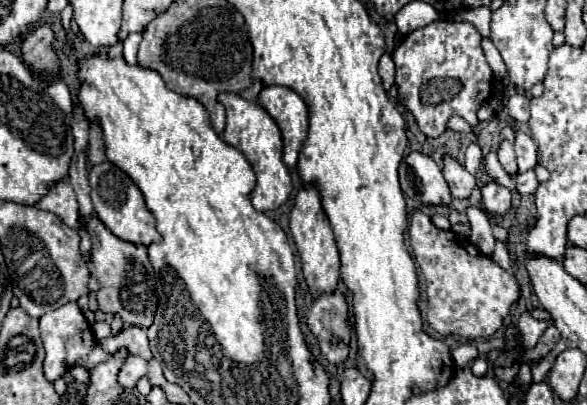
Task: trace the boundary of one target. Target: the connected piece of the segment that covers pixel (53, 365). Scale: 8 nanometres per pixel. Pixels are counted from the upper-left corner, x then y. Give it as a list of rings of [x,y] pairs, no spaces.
[[[69,302],[53,312],[43,314],[39,318],[39,330],[41,330],[41,340],[43,340],[43,346],[47,352],[43,370],[45,370],[45,378],[51,382],[55,382],[59,376],[63,376],[73,366],[83,366],[85,370],[93,370],[97,364],[105,362],[113,356],[111,352],[105,352],[99,346],[91,326],[87,326],[87,320],[85,320],[81,308],[77,306],[77,302]]]

